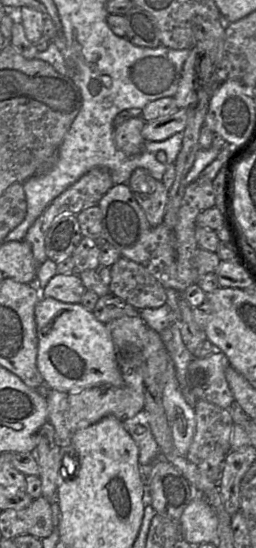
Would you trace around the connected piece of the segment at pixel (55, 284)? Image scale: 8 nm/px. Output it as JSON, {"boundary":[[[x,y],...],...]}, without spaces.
{"boundary":[[[57,273],[45,288],[38,290],[38,296],[54,298],[65,303],[80,303],[86,290],[78,274]]]}

